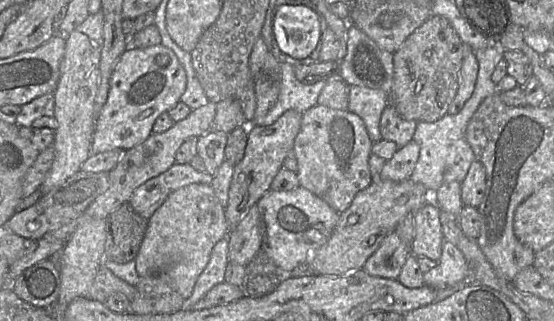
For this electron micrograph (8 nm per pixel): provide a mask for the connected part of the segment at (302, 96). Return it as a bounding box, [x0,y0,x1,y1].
[256,62,327,126]

